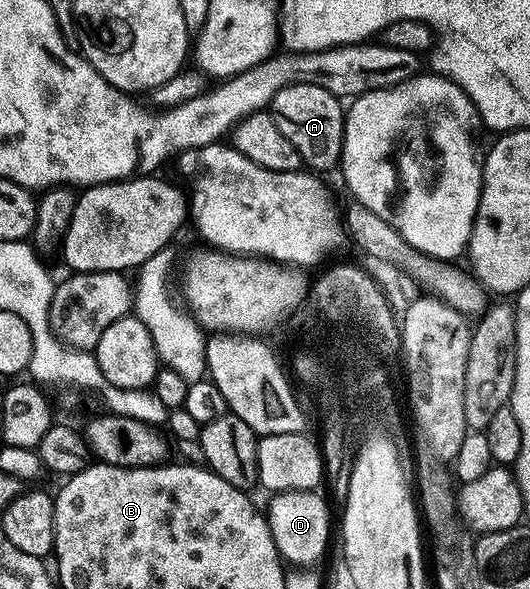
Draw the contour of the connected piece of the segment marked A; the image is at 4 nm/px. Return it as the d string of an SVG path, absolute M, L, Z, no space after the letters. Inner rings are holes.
M292 82L274 93L268 113L276 120L276 128L292 140L292 148L300 152L303 163L311 171L330 170L333 166L335 169L339 165L346 120L343 103L335 94L316 84Z

